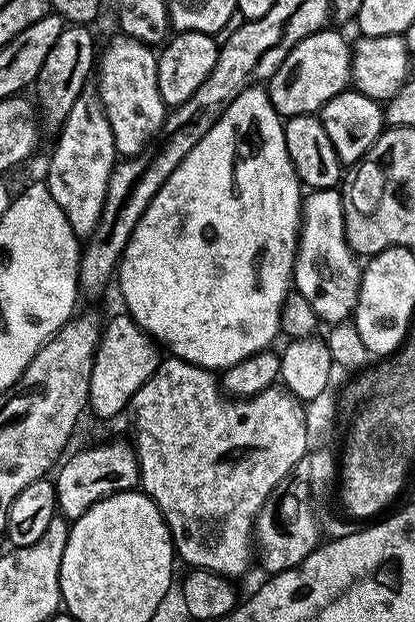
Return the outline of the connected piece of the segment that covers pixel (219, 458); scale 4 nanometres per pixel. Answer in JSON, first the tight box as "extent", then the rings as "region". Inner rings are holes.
{"extent":[129,356,307,580],"region":[[[167,356],[160,361],[159,367],[153,372],[153,376],[133,396],[129,407],[131,414],[131,426],[135,429],[133,445],[135,455],[139,461],[139,486],[142,493],[155,501],[161,516],[167,521],[167,527],[171,533],[171,543],[175,545],[175,553],[180,563],[188,562],[188,567],[196,570],[208,570],[214,574],[220,574],[223,578],[239,580],[239,577],[251,566],[253,560],[253,535],[255,533],[255,518],[259,509],[263,506],[270,493],[277,488],[283,477],[290,473],[298,464],[303,455],[307,453],[305,446],[306,426],[304,415],[304,403],[292,396],[282,385],[270,386],[265,392],[261,392],[252,398],[240,398],[238,400],[226,395],[221,389],[221,382],[212,371],[189,364],[185,360],[174,356]]]}

